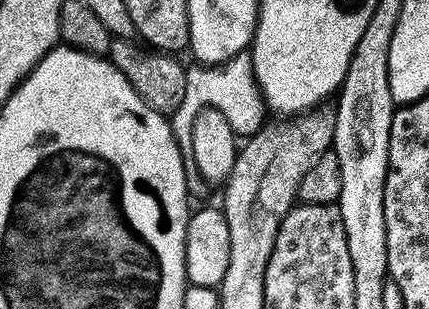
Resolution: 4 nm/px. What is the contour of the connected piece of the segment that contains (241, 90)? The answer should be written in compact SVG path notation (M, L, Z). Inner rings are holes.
M248 55L232 56L222 64L203 64L193 66L185 73L187 90L183 94L183 102L171 113L173 137L179 146L181 155L191 157L191 126L195 126L195 118L204 108L214 108L231 122L231 130L238 137L248 138L261 129L263 123L263 104L259 99L259 89L253 79L253 62Z

